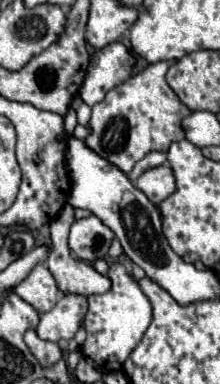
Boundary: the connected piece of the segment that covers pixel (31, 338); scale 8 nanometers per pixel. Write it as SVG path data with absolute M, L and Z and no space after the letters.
M28 331L24 335L24 341L26 345L30 347L32 355L40 361L42 367L50 367L54 363L58 363L62 359L62 349L58 347L58 343L52 343L52 341L42 341L36 331Z

